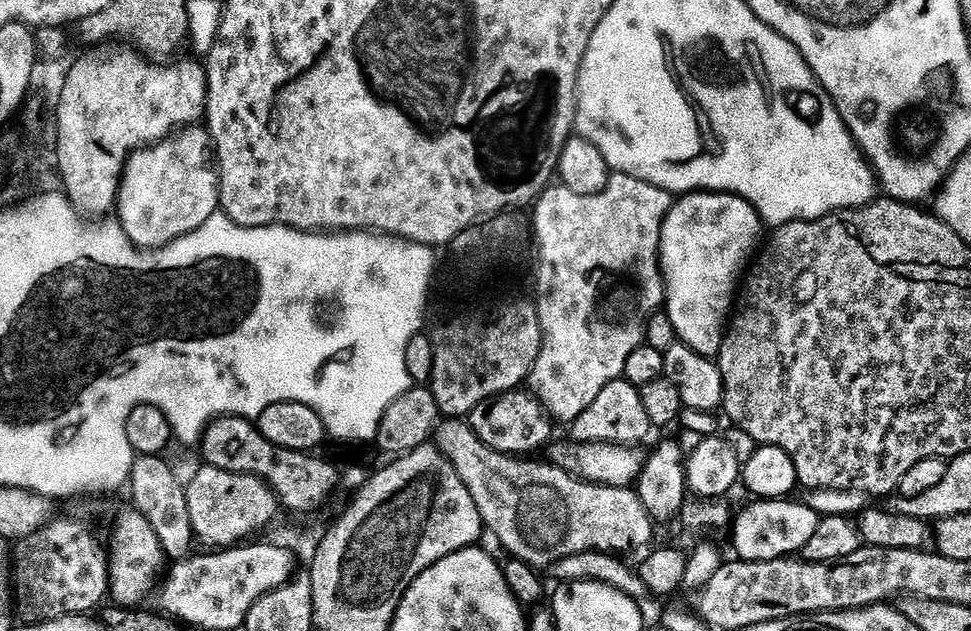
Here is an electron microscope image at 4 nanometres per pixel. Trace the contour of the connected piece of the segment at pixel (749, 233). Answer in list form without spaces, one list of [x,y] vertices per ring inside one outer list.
[[[689,192],[681,195],[660,227],[660,270],[664,273],[666,311],[679,343],[692,348],[699,356],[719,357],[738,296],[738,281],[762,244],[760,228],[762,221],[754,206],[731,192]]]

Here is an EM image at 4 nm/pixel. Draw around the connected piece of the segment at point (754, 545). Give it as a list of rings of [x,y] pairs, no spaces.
[[[788,498],[757,499],[752,502],[756,504],[738,512],[731,525],[735,555],[741,560],[782,560],[799,553],[806,546],[806,542],[814,538],[814,530],[818,530],[822,516],[808,504],[791,504],[792,502]]]

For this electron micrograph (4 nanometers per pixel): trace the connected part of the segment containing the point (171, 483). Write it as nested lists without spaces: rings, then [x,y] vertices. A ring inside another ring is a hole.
[[[163,455],[159,456],[141,456],[135,457],[132,466],[132,475],[130,477],[130,488],[132,484],[132,500],[135,511],[142,514],[142,518],[146,518],[146,522],[150,522],[150,526],[154,530],[154,534],[158,534],[158,542],[162,546],[165,557],[169,561],[187,560],[193,555],[194,533],[192,531],[192,523],[190,522],[190,506],[188,505],[188,490],[185,481],[176,477],[176,472],[170,465],[164,461]]]

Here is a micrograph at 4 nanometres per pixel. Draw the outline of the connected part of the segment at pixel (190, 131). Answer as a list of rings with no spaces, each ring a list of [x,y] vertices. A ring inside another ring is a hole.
[[[186,126],[175,134],[149,146],[140,148],[128,157],[124,174],[120,177],[118,222],[126,235],[140,250],[164,248],[186,234],[196,232],[220,208],[220,182],[212,163],[212,138],[204,126]]]

